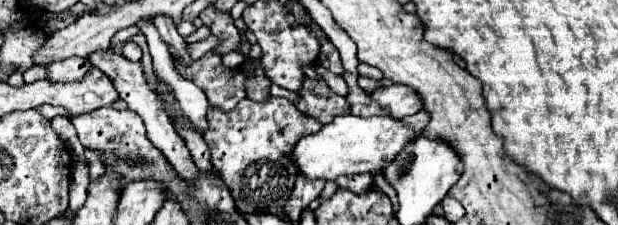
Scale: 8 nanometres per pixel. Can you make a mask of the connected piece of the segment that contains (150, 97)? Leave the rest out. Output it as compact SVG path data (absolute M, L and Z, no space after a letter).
M98 50L98 52L90 54L88 58L90 58L90 62L92 62L102 74L106 74L106 76L114 82L114 86L116 86L116 90L118 90L118 96L128 104L128 108L134 110L134 112L144 120L146 134L148 134L150 142L166 156L166 160L168 160L168 162L172 164L172 168L176 170L178 178L182 178L184 182L194 182L194 180L198 180L200 170L198 170L196 164L192 162L190 152L188 152L188 148L184 146L184 140L182 140L182 138L178 136L178 132L174 130L174 124L172 124L170 116L168 116L166 110L160 106L158 94L148 86L140 62L130 62L130 60L124 58L120 52L114 52L114 50Z

